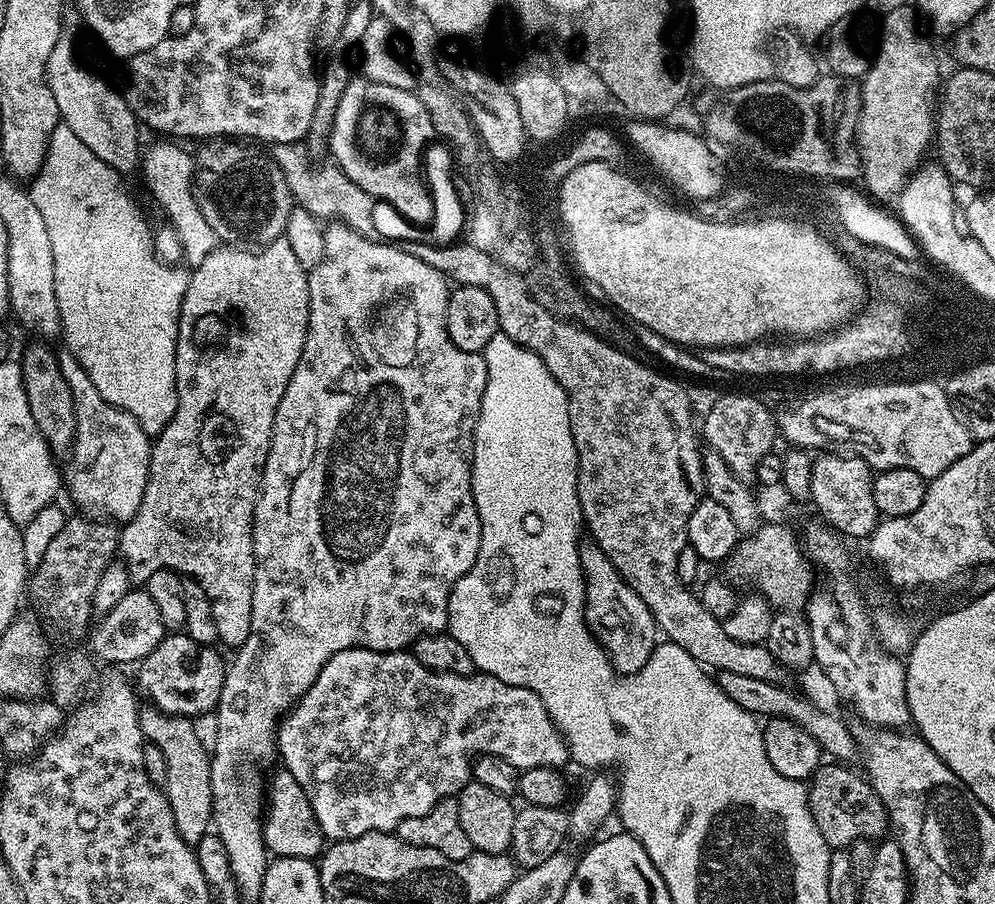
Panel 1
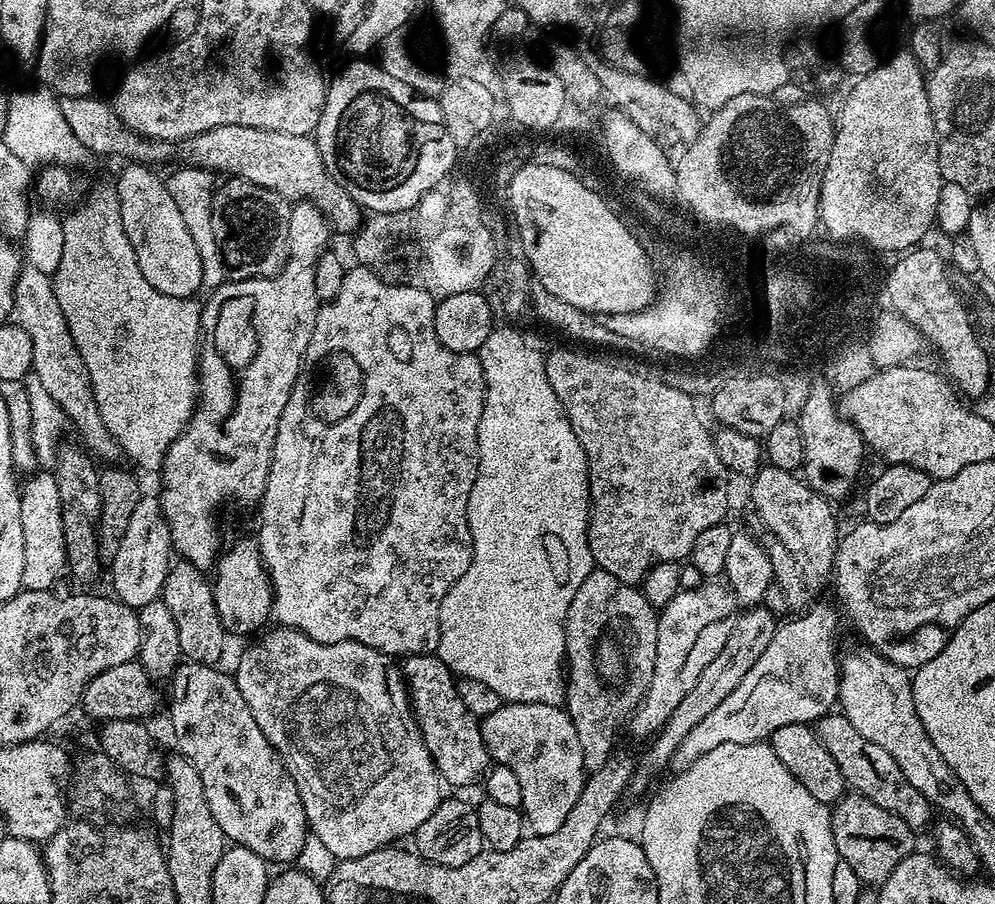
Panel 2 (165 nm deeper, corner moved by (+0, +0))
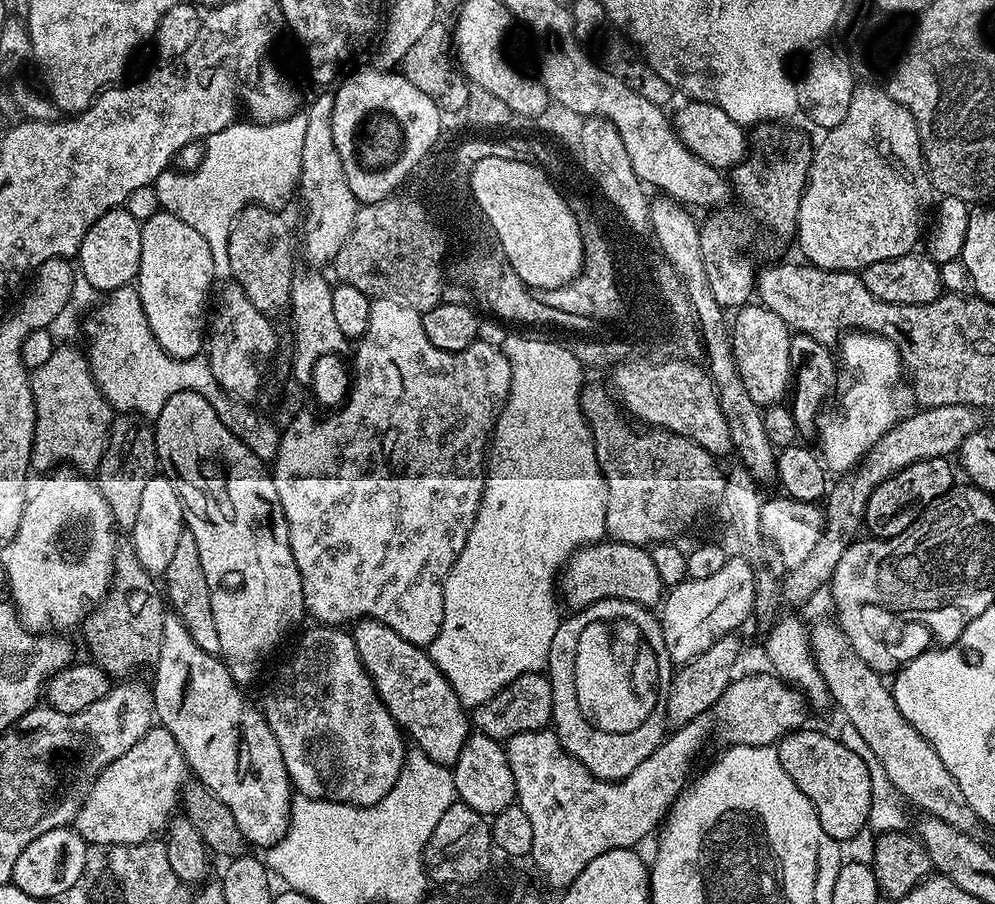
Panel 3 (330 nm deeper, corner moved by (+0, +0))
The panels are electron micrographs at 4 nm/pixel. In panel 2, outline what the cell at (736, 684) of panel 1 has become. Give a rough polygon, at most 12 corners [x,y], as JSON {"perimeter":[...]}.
{"perimeter":[[842,712],[814,731],[845,783],[915,832],[928,799]]}

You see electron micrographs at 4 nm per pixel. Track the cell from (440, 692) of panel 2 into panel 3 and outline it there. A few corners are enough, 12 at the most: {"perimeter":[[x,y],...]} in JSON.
{"perimeter":[[377,620],[350,635],[413,745],[455,765],[470,716],[421,645]]}

